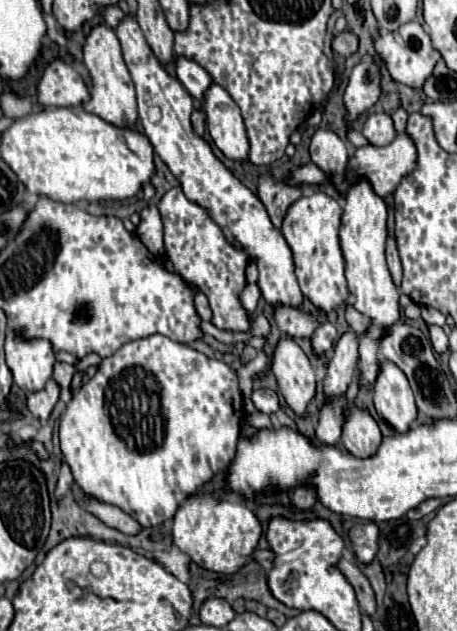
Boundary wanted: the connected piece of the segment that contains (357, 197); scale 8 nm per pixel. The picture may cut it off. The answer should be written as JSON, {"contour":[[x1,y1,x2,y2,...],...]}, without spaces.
{"contour":[[359,180,359,184,351,184,345,208,343,208,343,220,341,220,341,248,347,262,345,278,349,284,351,294,355,294,355,308,361,314,367,314,373,324,365,336,359,338,359,362,357,370,361,374,361,384,371,386,379,372,379,360,375,356,377,342,383,336,383,328,391,326,395,320,399,320,399,290,395,288,387,262,385,262,385,240,387,240,387,206,381,196,377,196,367,184,367,180]]}

